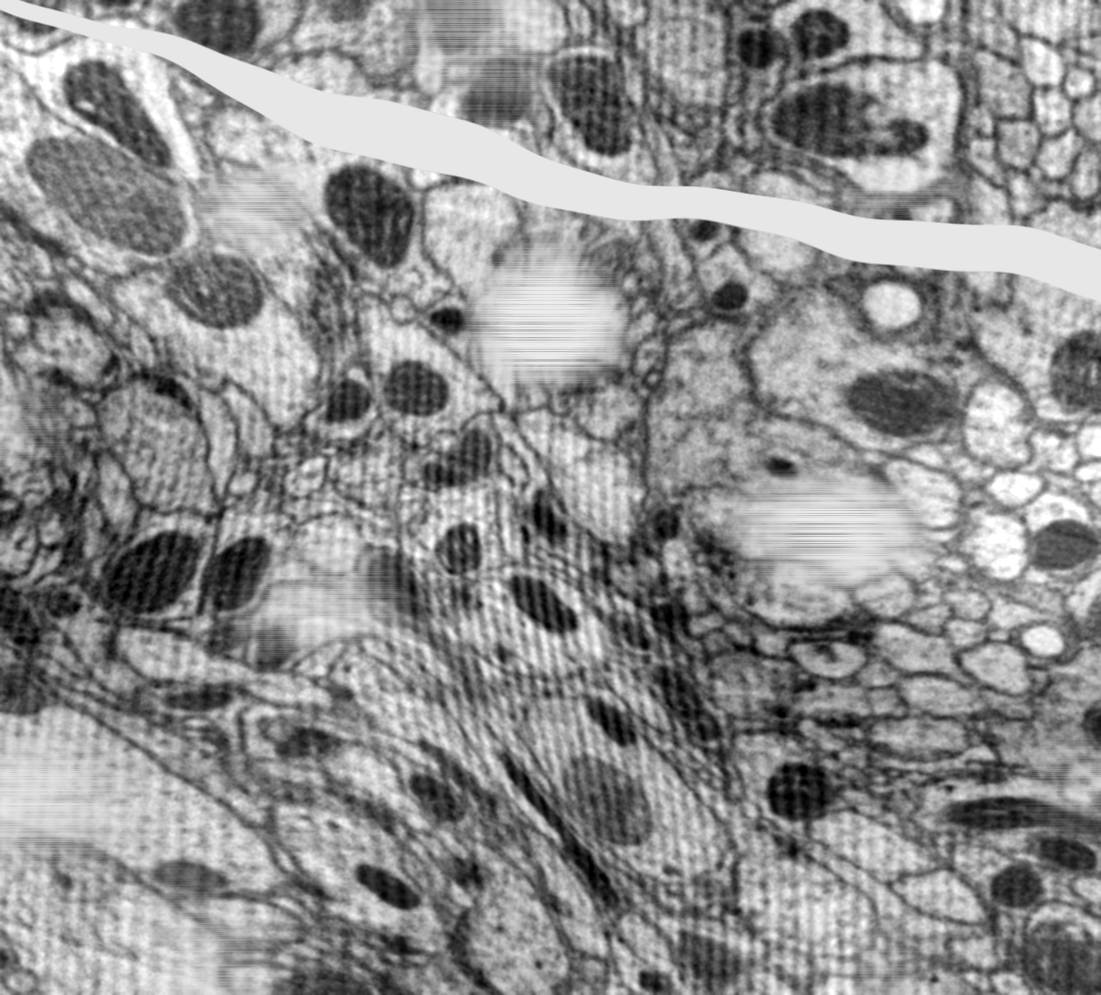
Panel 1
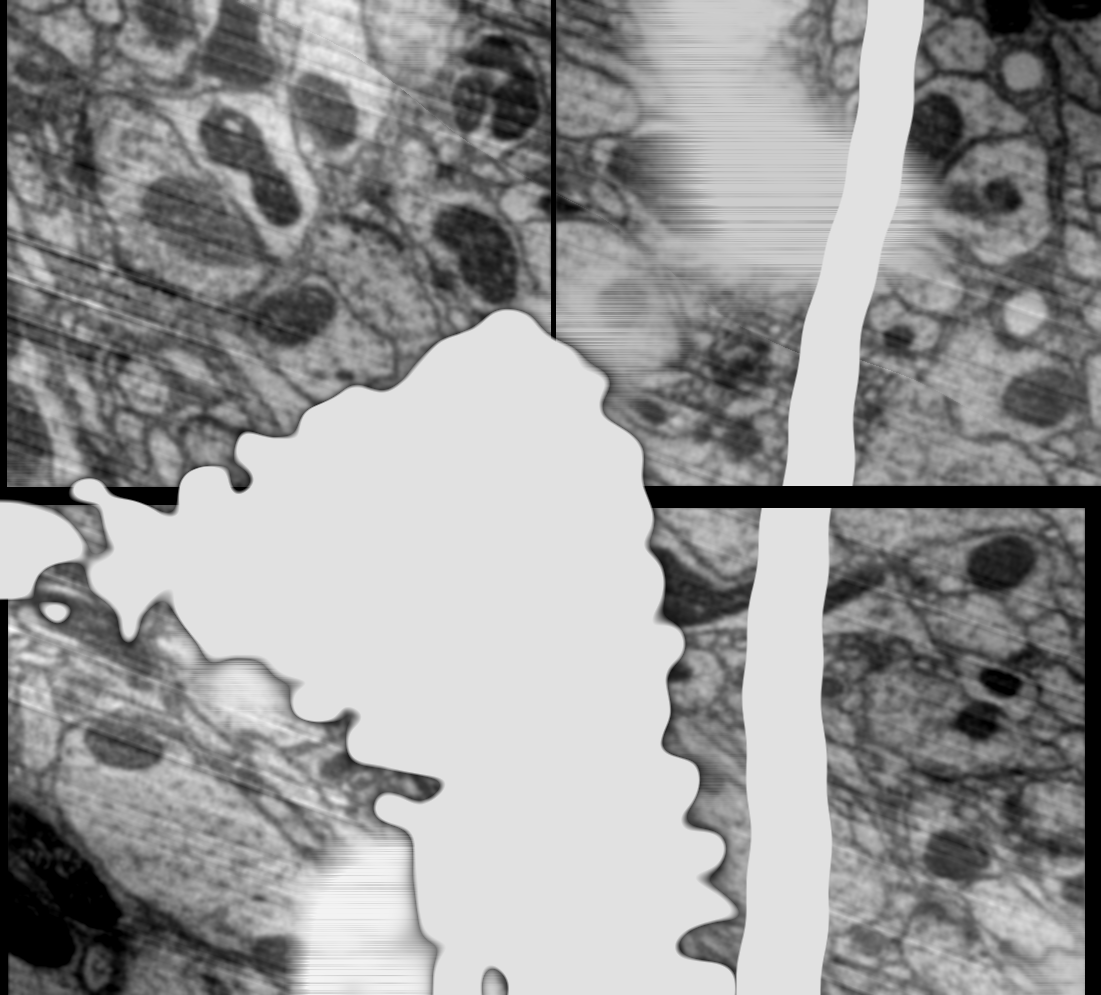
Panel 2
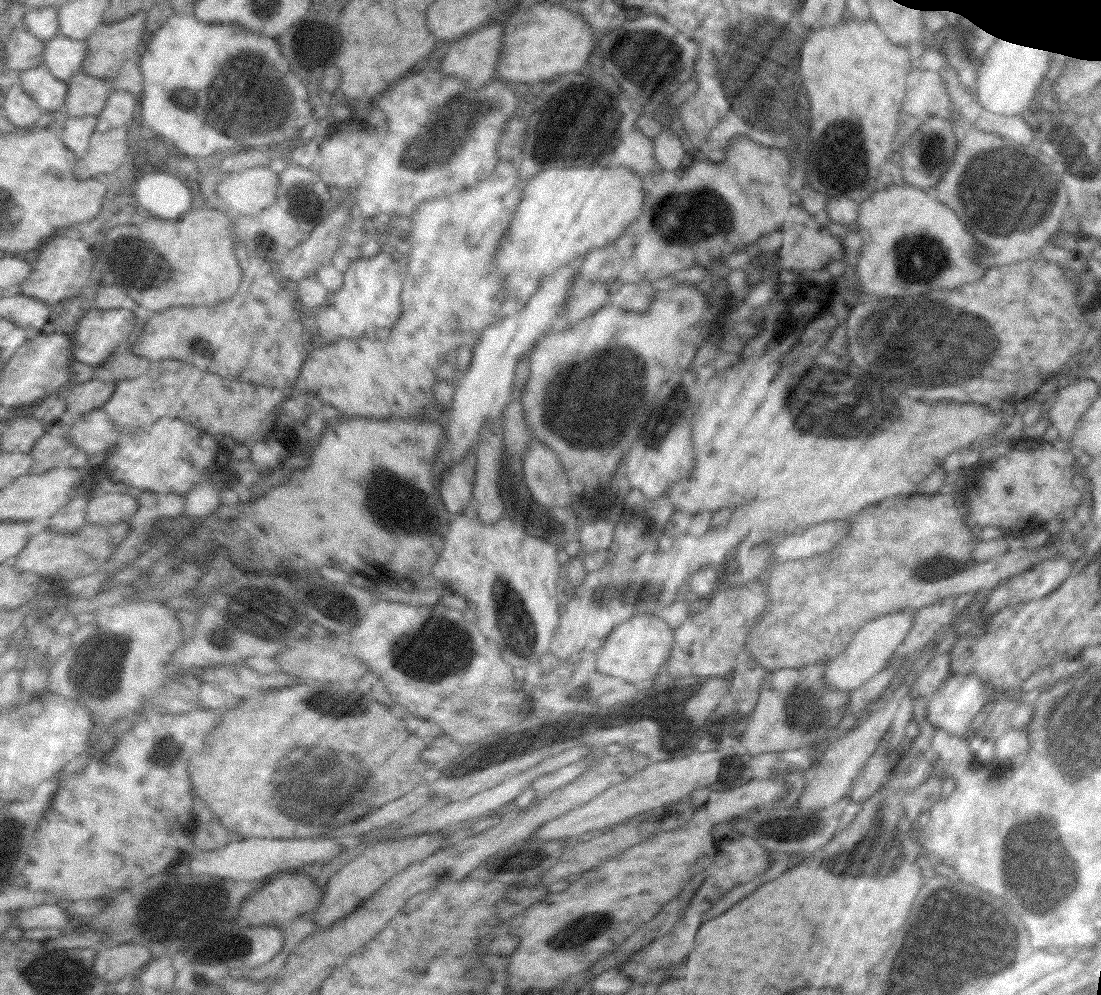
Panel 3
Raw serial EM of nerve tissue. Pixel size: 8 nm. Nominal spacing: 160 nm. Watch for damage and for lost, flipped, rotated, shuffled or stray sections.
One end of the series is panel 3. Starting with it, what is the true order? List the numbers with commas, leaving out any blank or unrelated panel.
3, 1, 2

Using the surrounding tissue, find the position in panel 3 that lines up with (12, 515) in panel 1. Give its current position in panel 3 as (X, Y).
(993, 653)

